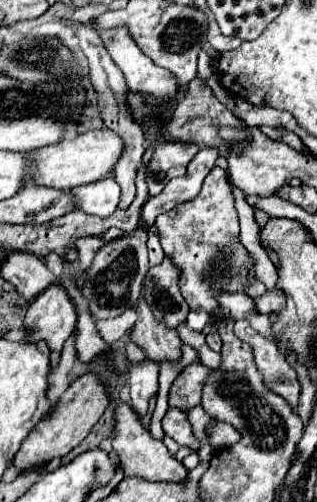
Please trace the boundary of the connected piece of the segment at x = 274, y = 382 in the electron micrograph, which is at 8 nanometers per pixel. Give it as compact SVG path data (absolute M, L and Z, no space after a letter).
M238 319L234 323L234 333L254 349L256 365L262 371L266 385L274 389L278 395L282 395L296 411L300 397L300 383L296 371L288 365L282 353L278 353L278 347L274 347L270 339L254 331L246 319Z

